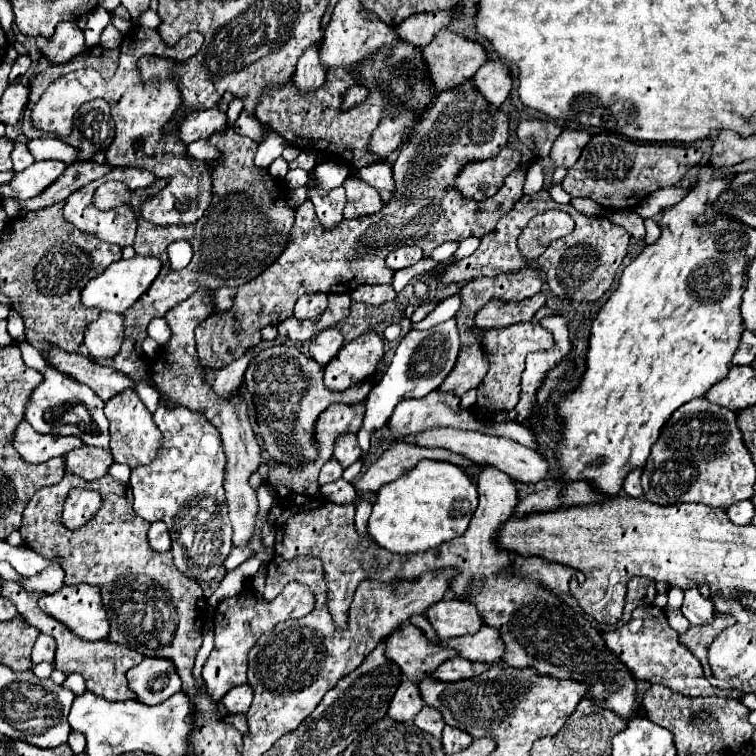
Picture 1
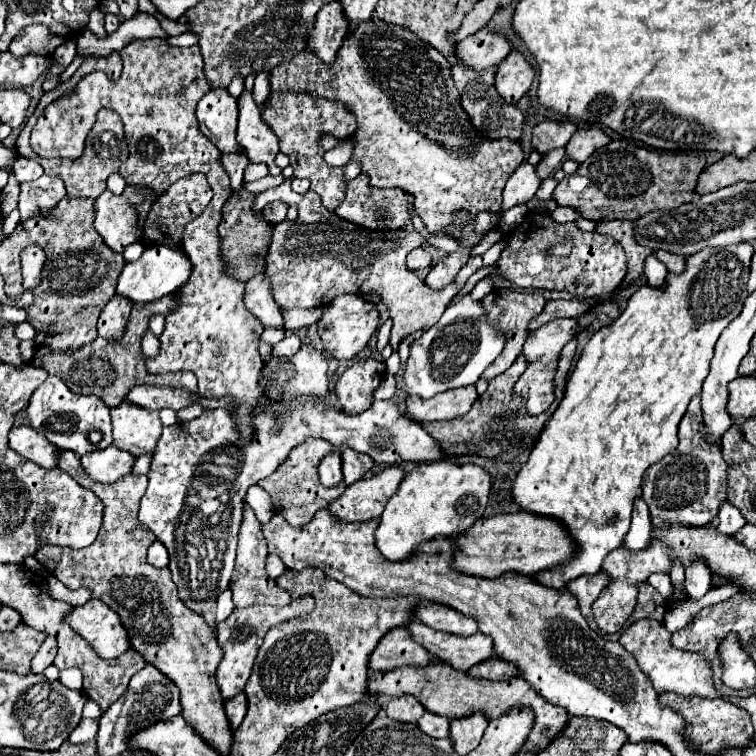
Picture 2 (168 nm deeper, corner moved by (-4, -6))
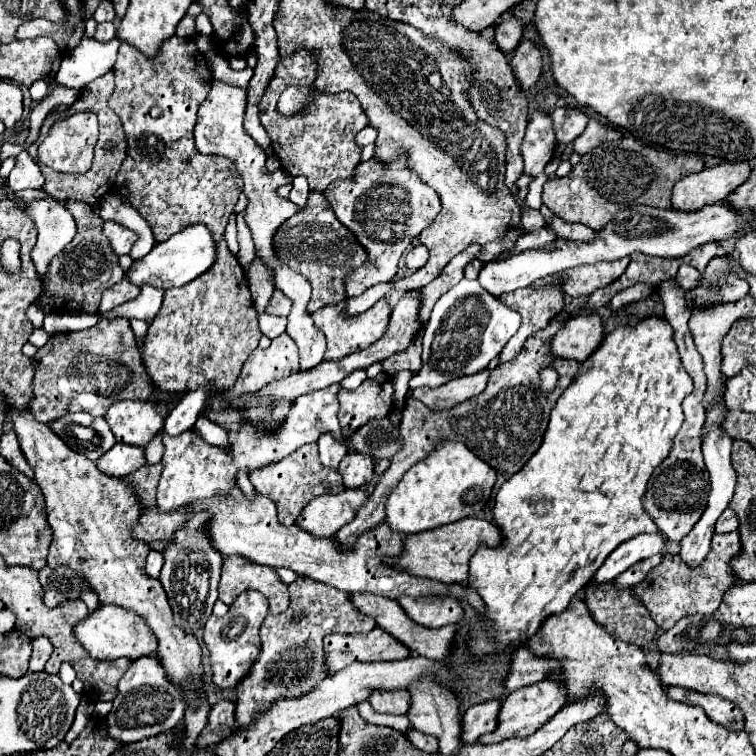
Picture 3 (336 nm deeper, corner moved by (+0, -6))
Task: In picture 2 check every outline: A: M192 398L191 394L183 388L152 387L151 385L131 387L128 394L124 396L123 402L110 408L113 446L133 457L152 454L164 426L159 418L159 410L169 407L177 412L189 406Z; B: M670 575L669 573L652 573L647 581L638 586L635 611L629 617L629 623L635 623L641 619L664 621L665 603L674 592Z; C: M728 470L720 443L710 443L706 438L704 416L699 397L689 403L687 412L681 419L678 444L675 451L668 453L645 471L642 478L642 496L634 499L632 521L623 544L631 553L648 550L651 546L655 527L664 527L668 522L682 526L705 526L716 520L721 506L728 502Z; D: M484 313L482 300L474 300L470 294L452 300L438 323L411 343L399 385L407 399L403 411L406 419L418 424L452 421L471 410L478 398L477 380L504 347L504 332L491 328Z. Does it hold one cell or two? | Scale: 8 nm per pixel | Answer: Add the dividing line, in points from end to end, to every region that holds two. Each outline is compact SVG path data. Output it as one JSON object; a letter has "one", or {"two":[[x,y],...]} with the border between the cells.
{"A":{"two":[[124,401],[132,402],[146,409],[158,410]]},"B":{"two":[[646,581],[656,590],[666,600]]},"C":{"two":[[642,495],[649,511],[654,527]]},"D":{"two":[[474,385],[467,384],[451,388],[437,392],[428,398],[415,395],[406,397]]}}

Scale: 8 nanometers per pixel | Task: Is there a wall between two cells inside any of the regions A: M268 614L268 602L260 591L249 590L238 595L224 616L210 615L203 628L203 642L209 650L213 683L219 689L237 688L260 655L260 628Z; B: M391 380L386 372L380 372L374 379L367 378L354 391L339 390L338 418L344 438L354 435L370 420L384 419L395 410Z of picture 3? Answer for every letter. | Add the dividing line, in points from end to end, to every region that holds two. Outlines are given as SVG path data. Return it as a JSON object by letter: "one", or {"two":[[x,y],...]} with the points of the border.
{"A":"one","B":"one"}

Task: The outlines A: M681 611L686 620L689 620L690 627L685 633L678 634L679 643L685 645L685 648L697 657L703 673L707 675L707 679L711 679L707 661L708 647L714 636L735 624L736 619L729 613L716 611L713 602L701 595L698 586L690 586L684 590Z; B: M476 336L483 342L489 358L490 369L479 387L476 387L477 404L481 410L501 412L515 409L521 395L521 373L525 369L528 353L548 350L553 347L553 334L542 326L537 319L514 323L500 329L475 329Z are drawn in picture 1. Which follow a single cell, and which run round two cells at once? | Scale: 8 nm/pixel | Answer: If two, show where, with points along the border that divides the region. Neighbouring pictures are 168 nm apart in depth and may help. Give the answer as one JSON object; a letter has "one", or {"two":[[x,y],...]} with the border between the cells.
{"A":{"two":[[714,609],[713,617],[707,622],[690,625]]},"B":"one"}

